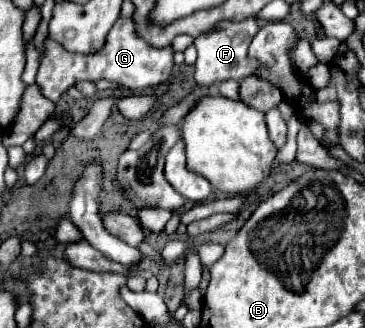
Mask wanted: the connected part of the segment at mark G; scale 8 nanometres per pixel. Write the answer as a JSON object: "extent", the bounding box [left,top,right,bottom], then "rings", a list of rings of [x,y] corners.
{"extent":[35,19,173,103],"rings":[[[119,19],[109,31],[103,51],[93,53],[93,55],[69,53],[63,47],[59,47],[55,41],[47,39],[45,57],[39,65],[35,83],[41,91],[41,95],[55,103],[55,101],[59,101],[59,97],[65,93],[67,87],[75,85],[75,81],[107,79],[107,81],[119,83],[127,89],[141,91],[141,89],[151,89],[151,87],[165,83],[171,75],[171,69],[173,69],[173,49],[171,47],[165,47],[165,49],[151,47],[147,41],[143,41],[135,35],[131,19]]]}

